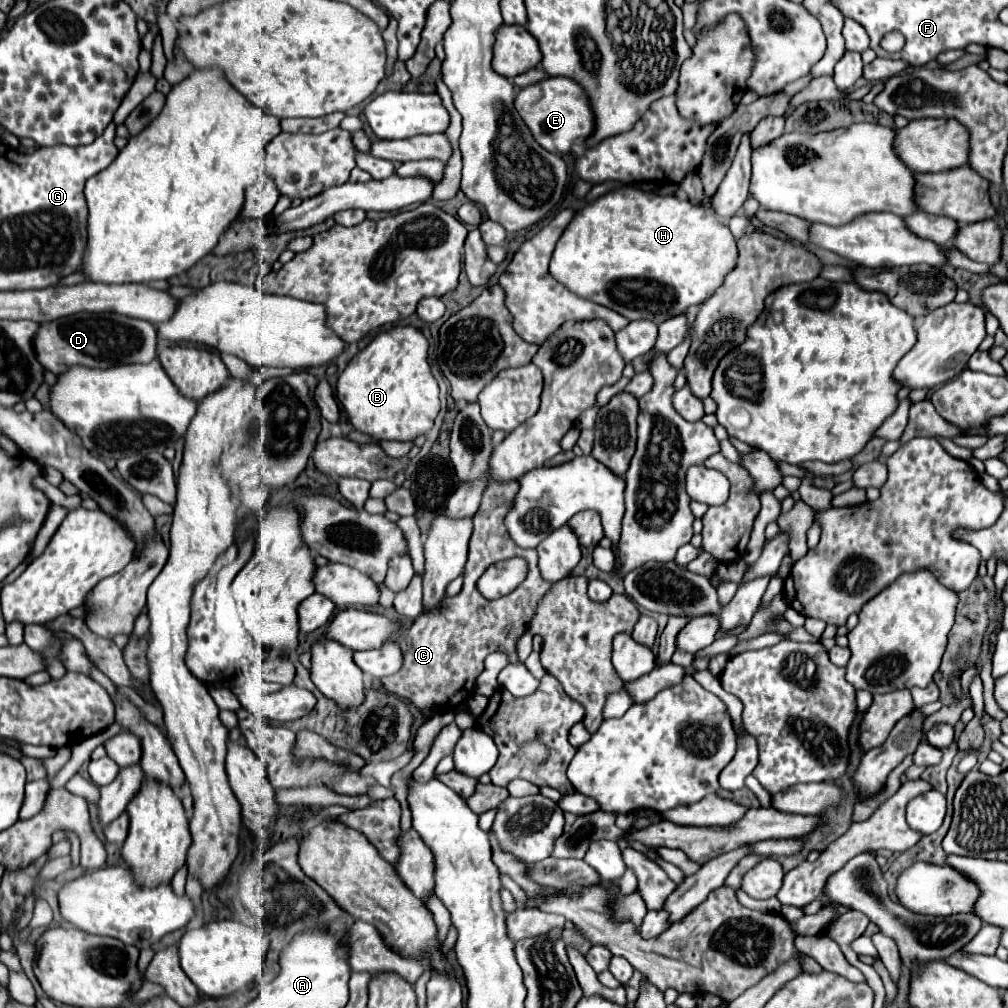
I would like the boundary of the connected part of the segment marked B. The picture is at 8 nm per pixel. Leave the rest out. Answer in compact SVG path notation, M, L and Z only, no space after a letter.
M395 326L387 332L377 334L367 348L351 358L347 368L337 380L337 400L341 400L343 410L349 416L349 422L355 430L371 434L377 440L401 440L409 442L415 436L427 434L433 426L433 420L439 412L439 386L431 374L427 362L429 342L421 330L415 326Z

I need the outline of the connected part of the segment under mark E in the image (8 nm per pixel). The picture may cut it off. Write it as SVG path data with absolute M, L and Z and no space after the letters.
M565 76L545 78L537 84L521 88L515 98L515 108L525 120L533 138L553 154L557 152L565 154L575 146L583 146L595 126L585 90L579 84L573 84L573 80Z

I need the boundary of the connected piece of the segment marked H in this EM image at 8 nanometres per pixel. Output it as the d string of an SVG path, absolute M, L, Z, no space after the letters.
M625 186L625 188L619 188L619 190L613 190L605 196L601 196L597 202L589 204L587 208L583 208L573 220L571 224L567 226L567 232L561 236L561 240L557 242L557 248L553 252L553 258L551 258L551 266L549 266L549 272L553 274L553 278L563 284L567 290L571 290L573 294L581 296L581 298L587 298L587 300L593 300L601 306L607 306L623 316L627 316L629 320L651 320L655 324L661 324L673 316L679 316L683 314L689 306L701 306L705 300L709 300L715 290L723 284L725 276L737 266L737 240L733 238L731 230L727 228L727 224L719 222L715 218L715 214L701 206L701 204L695 204L683 196L661 196L661 194L651 194L651 192L643 192L643 190L637 190L637 188L631 188L631 186Z

